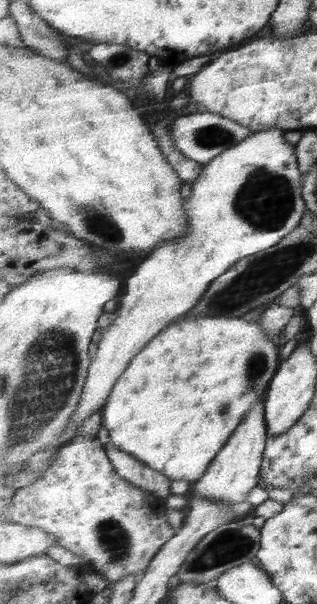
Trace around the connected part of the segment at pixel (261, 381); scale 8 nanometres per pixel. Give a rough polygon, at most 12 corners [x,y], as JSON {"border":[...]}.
{"border":[[183,316],[105,406],[113,444],[196,482],[282,361],[259,320]]}

